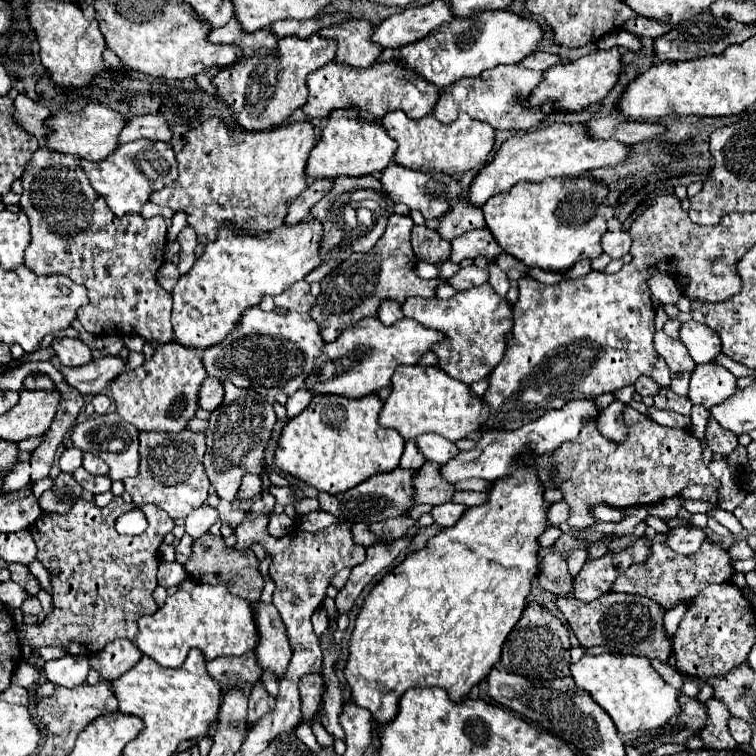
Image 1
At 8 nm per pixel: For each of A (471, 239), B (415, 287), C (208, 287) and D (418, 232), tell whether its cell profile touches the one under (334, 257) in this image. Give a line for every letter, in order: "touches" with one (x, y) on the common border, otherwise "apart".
A: apart
B: touches (359, 251)
C: touches (318, 246)
D: apart

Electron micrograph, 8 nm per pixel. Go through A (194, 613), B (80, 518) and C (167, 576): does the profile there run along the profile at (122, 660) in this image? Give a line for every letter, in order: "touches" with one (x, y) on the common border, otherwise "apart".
A: touches (137, 648)
B: touches (110, 642)
C: apart

